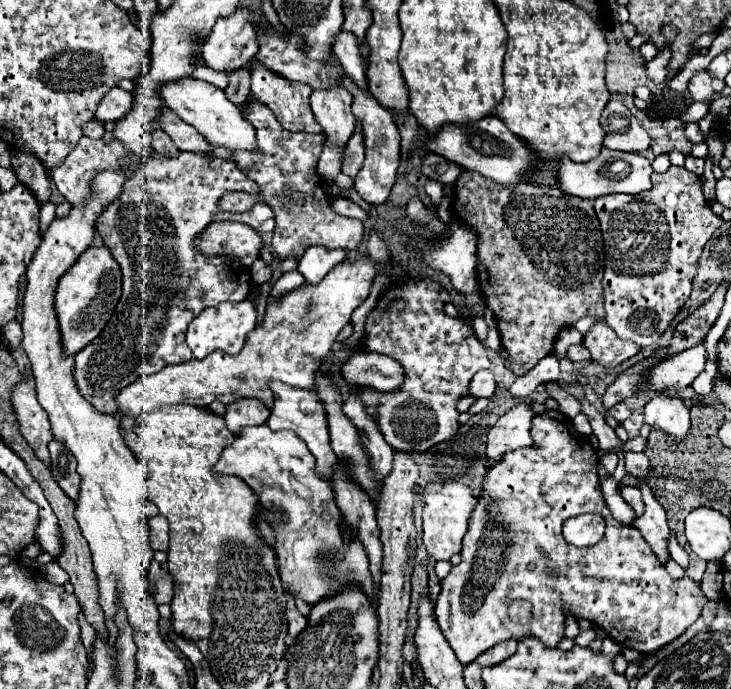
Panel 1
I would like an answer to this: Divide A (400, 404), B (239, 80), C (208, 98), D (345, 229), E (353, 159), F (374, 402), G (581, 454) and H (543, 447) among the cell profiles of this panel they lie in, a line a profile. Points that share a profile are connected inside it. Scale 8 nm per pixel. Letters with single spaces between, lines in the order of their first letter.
A F
B
C
D
E
G H

